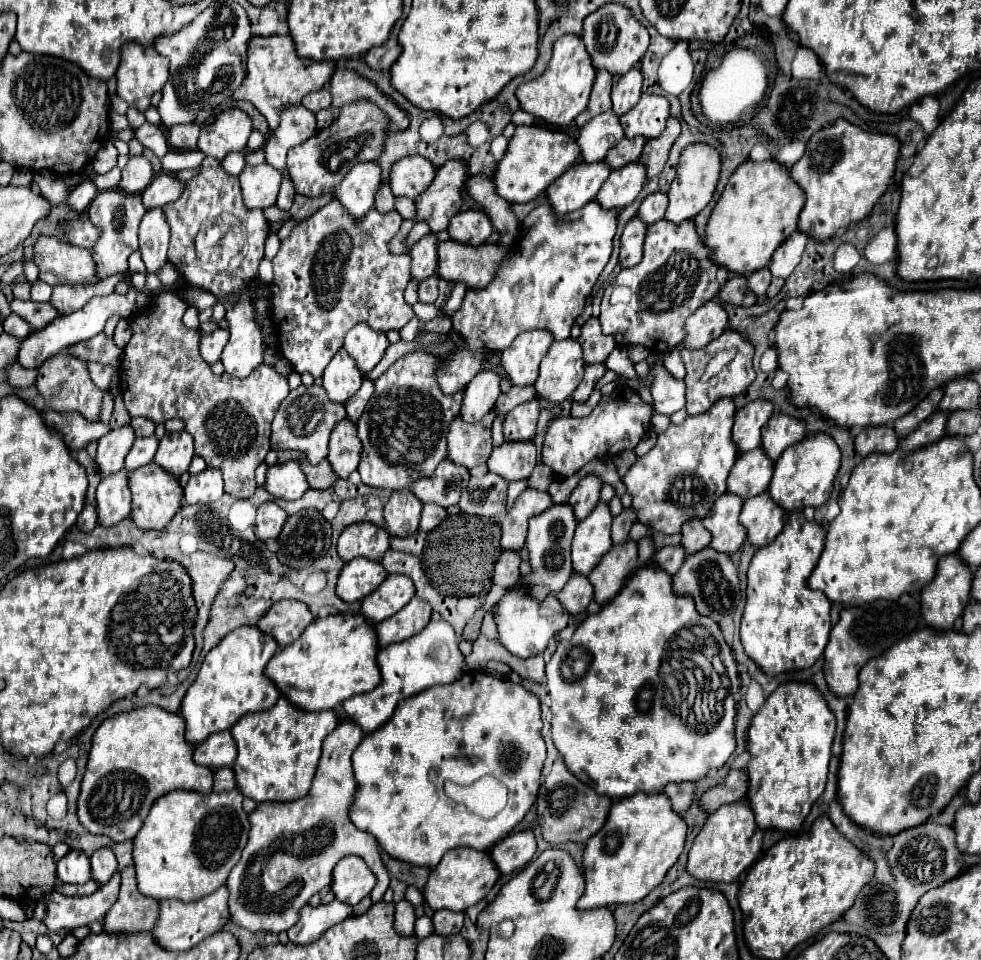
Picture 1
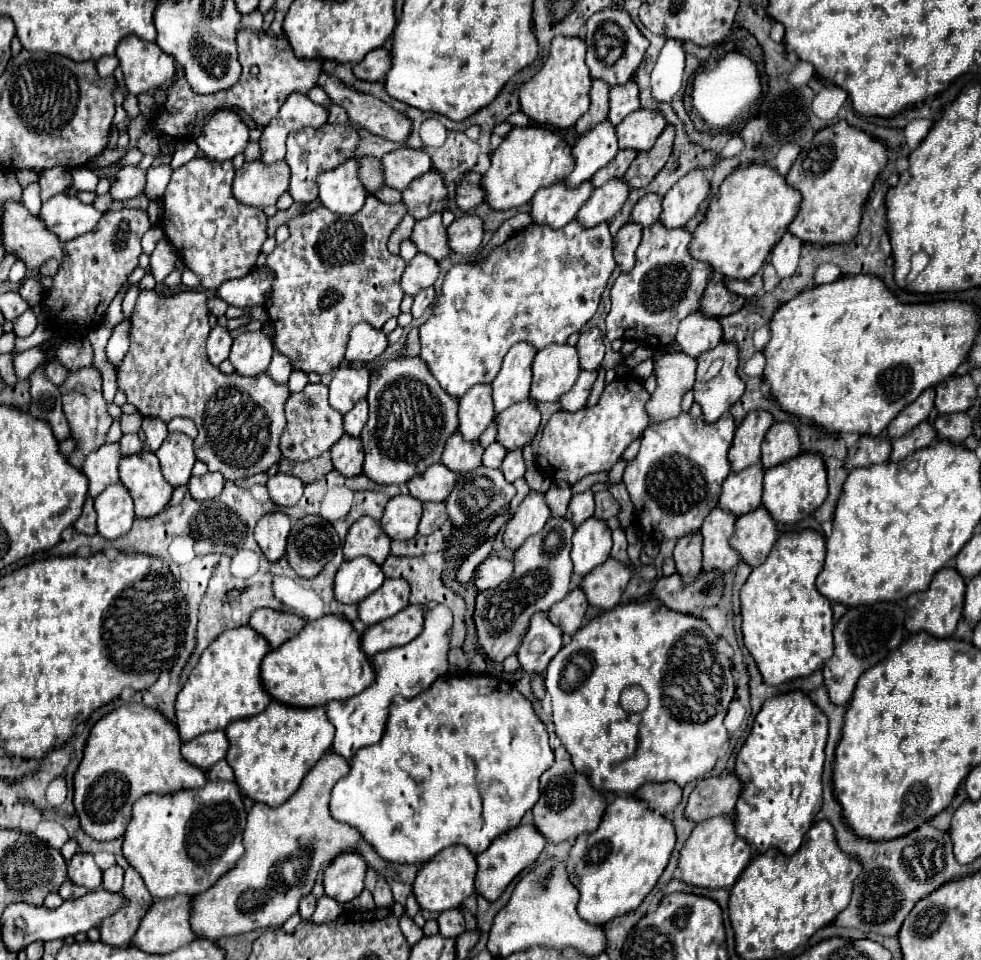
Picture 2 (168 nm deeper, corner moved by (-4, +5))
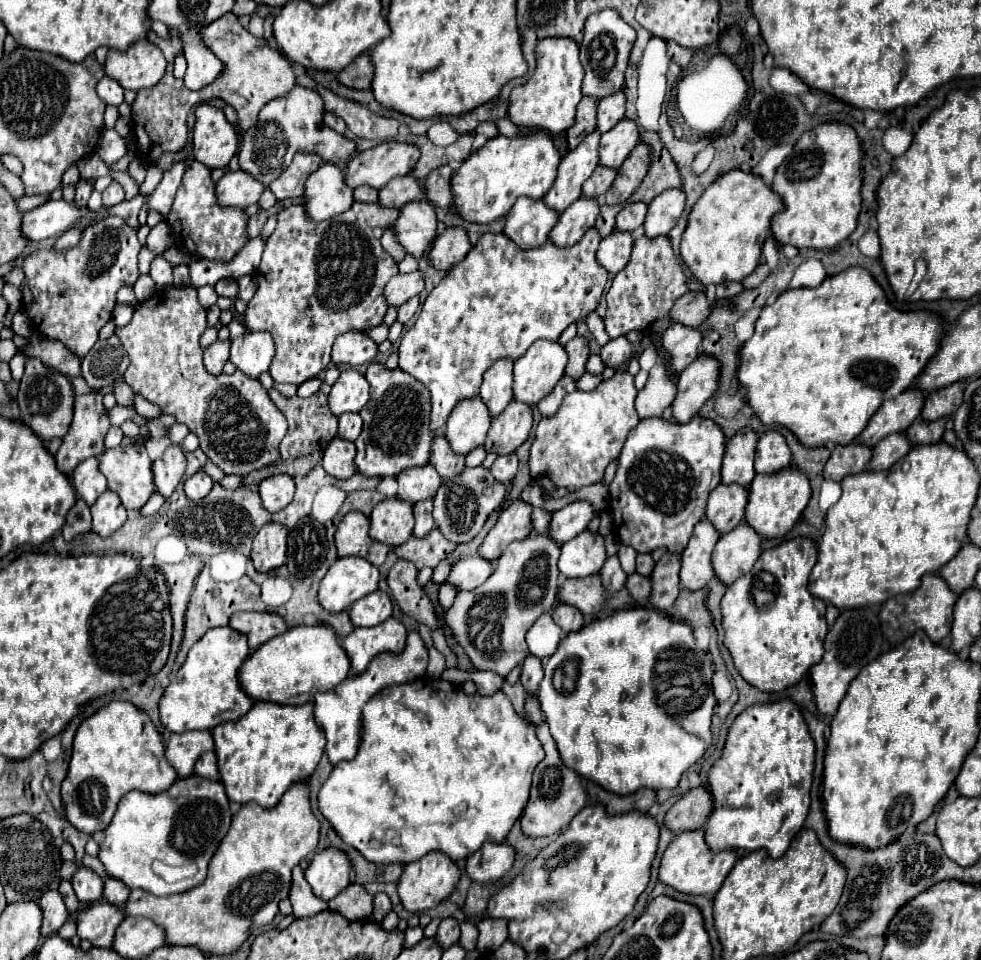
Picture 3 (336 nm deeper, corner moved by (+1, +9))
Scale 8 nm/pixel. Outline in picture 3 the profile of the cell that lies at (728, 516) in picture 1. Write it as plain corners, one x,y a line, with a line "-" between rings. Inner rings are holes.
699,521
693,529
693,537
681,553
681,585
689,591
703,589
713,577
711,555
721,533
707,521

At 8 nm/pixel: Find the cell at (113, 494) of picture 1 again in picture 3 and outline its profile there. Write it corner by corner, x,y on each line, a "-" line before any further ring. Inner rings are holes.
107,489
93,505
91,505
91,515
93,515
93,529
101,537
113,535
127,519
125,507
121,505
121,499
115,491

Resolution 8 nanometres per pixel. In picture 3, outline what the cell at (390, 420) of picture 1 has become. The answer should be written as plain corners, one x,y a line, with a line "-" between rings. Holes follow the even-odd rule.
369,363
365,379
371,383
371,399
363,409
363,431
355,439
359,473
369,477
395,477
399,471
429,463
433,431
429,431
429,389
413,375

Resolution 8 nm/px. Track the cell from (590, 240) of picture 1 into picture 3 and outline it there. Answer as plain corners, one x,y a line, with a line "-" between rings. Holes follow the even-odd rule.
589,229
583,239
571,247
557,247
551,239
547,239
541,247
535,247
533,251
521,251
511,239
505,239
503,233
495,235
495,233
485,233
479,237
477,245
471,247
471,251
465,255
465,259
461,263
457,263
457,267
451,267
449,273
441,279
441,283
429,293
429,297
425,299
423,307
421,307
421,313
417,317
417,321
413,323
413,327
403,335
401,339
401,345
399,345
399,367
403,371
407,371
409,375
413,375
415,379
419,379
429,391
431,391
431,429
437,433
439,429
445,427
445,421
451,413
451,409
461,401
461,399
467,399
467,397
473,397
479,393
479,387
481,387
481,377
483,373
487,371
487,367
491,367
491,363
499,357
511,357
511,359
519,359
537,339
549,339
549,341
557,341
559,335
575,321
579,319
585,319
589,313
593,313
599,305
599,299
601,299
601,293
605,289
605,283
607,283
607,271
605,267
601,267
601,263
597,263
597,247
599,247
599,241
601,241
601,235
597,235
597,229

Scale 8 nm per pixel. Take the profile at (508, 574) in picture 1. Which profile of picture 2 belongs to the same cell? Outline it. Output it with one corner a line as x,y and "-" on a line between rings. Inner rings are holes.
488,557
474,571
474,585
478,591
488,591
504,583
512,575
512,561
504,557

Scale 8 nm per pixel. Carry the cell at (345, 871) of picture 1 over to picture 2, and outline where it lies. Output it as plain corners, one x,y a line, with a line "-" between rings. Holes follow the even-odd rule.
344,853
334,857
324,869
324,895
340,905
352,901
364,889
364,875
368,867
358,853

